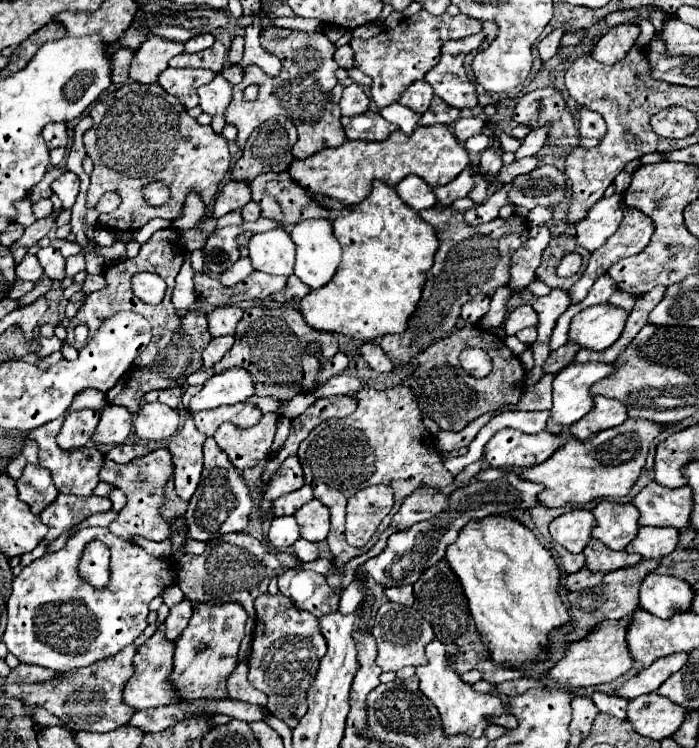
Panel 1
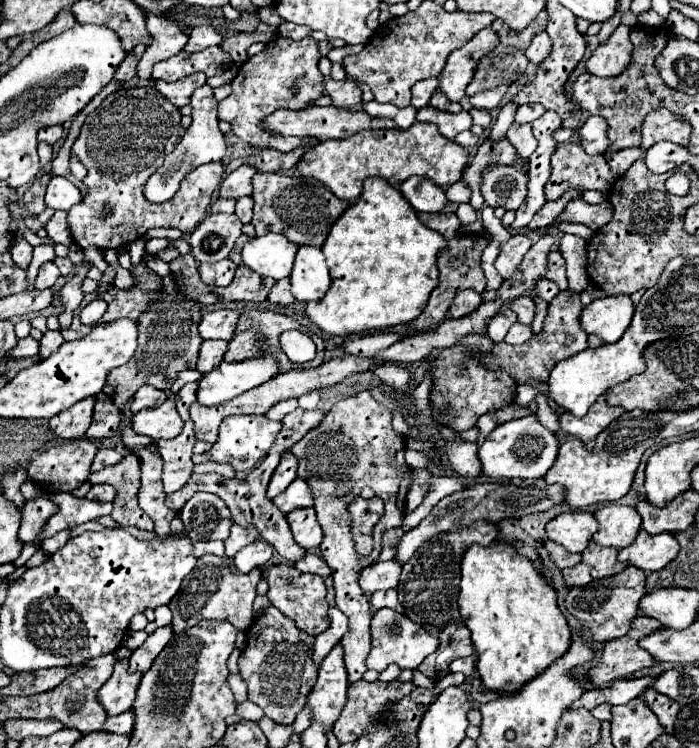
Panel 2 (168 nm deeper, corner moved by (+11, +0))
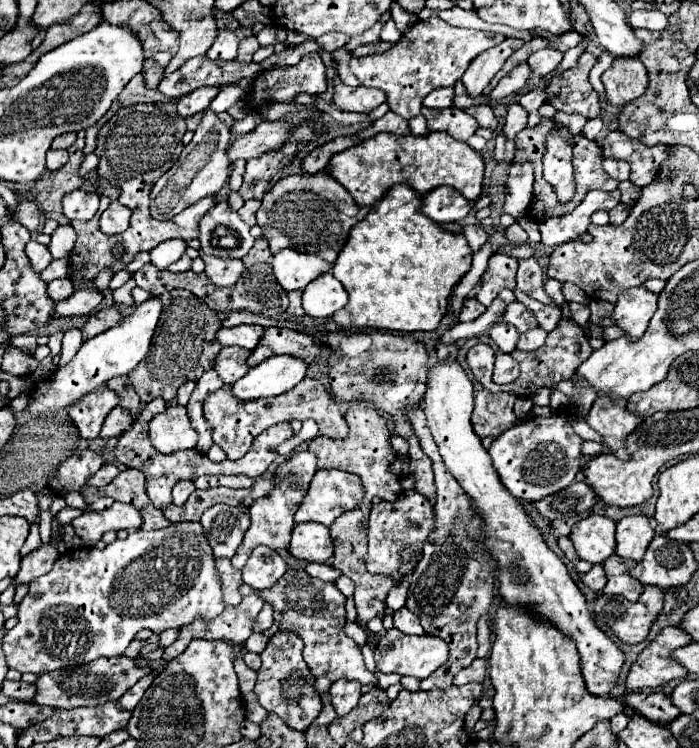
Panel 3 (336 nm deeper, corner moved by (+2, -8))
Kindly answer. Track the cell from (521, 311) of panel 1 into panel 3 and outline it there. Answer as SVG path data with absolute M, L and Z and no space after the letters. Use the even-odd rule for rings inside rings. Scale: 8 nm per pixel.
M498 322L498 324L494 324L494 326L490 328L490 338L498 344L498 348L500 348L502 352L508 352L508 354L510 354L512 350L516 350L518 336L520 336L518 328L514 328L514 326L506 324L506 322Z

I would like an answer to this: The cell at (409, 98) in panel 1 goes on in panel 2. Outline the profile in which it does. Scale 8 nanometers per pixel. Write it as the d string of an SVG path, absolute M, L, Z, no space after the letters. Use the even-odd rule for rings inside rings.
M429 78L429 80L417 82L417 84L413 86L413 100L411 100L411 104L413 104L415 108L427 106L429 100L431 100L431 96L433 96L433 92L437 90L437 82L439 82L437 78Z

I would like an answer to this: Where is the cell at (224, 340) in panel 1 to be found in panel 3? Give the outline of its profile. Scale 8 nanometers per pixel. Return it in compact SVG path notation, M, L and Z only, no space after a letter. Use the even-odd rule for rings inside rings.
M226 346L220 350L220 354L214 360L214 370L222 378L224 384L234 384L248 372L246 358L250 356L250 350L240 346Z

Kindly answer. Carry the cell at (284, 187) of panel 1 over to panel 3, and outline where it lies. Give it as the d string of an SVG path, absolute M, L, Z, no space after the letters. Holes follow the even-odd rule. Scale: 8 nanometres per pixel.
M322 170L318 174L292 174L278 180L262 198L262 206L256 216L258 226L262 228L262 236L268 240L272 254L282 248L294 248L306 254L322 256L332 264L346 244L350 228L370 210L368 206L360 206L356 216L348 216L346 208L352 204L354 202L348 190Z

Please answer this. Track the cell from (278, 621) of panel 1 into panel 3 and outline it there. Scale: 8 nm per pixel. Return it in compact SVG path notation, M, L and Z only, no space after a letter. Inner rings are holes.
M278 630L260 656L262 666L258 670L258 680L254 686L258 702L270 714L280 716L292 730L306 730L312 720L318 718L322 702L318 690L314 688L314 674L310 672L310 668L306 668L306 662L302 660L302 640L298 640L294 632Z

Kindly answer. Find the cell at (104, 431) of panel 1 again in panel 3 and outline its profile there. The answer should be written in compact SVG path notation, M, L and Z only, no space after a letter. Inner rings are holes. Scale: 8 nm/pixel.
M116 406L104 420L104 426L102 426L102 432L100 432L100 438L114 438L114 436L122 436L132 424L132 416Z

